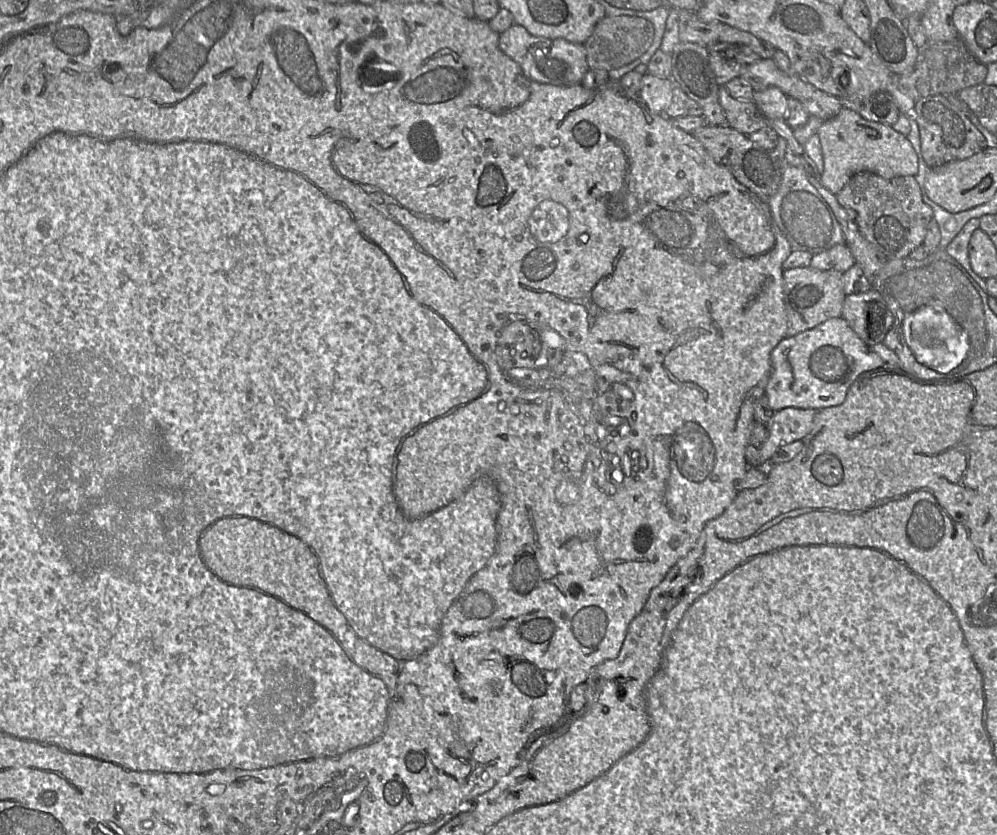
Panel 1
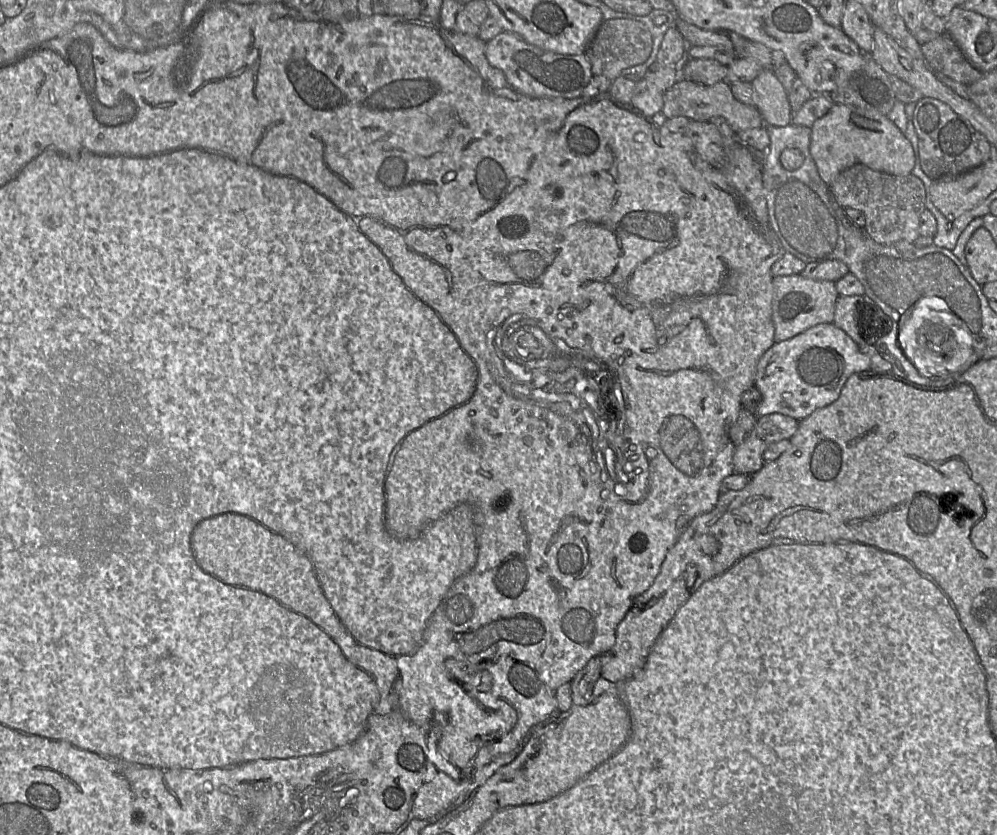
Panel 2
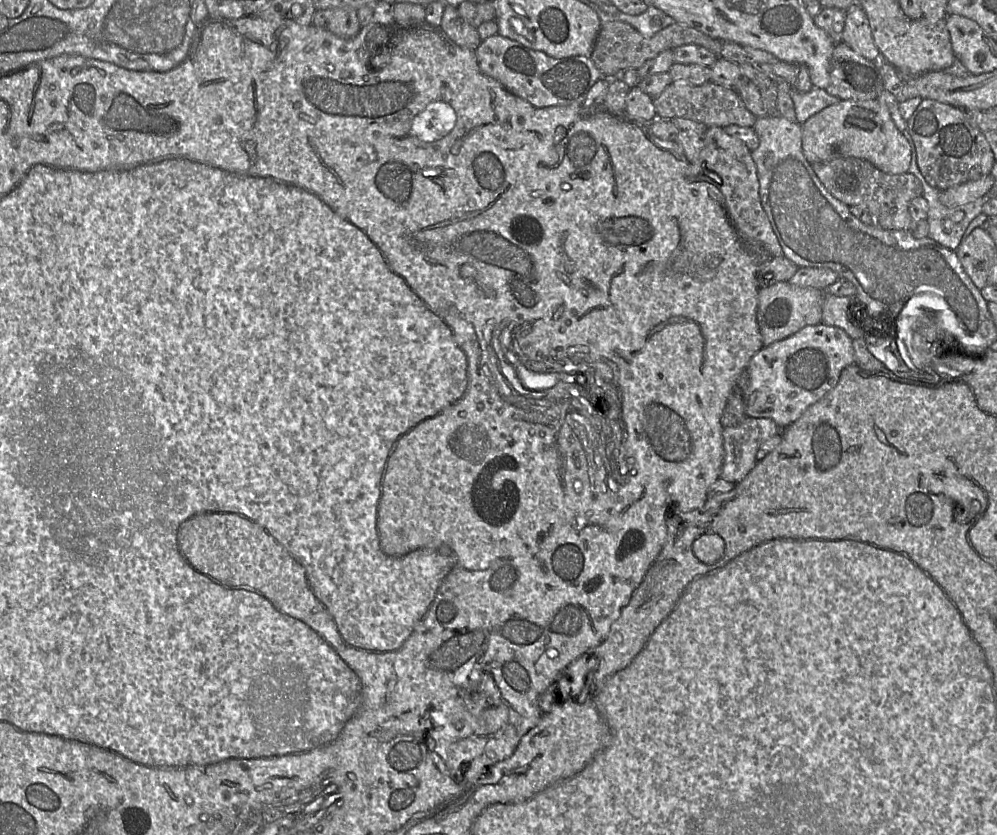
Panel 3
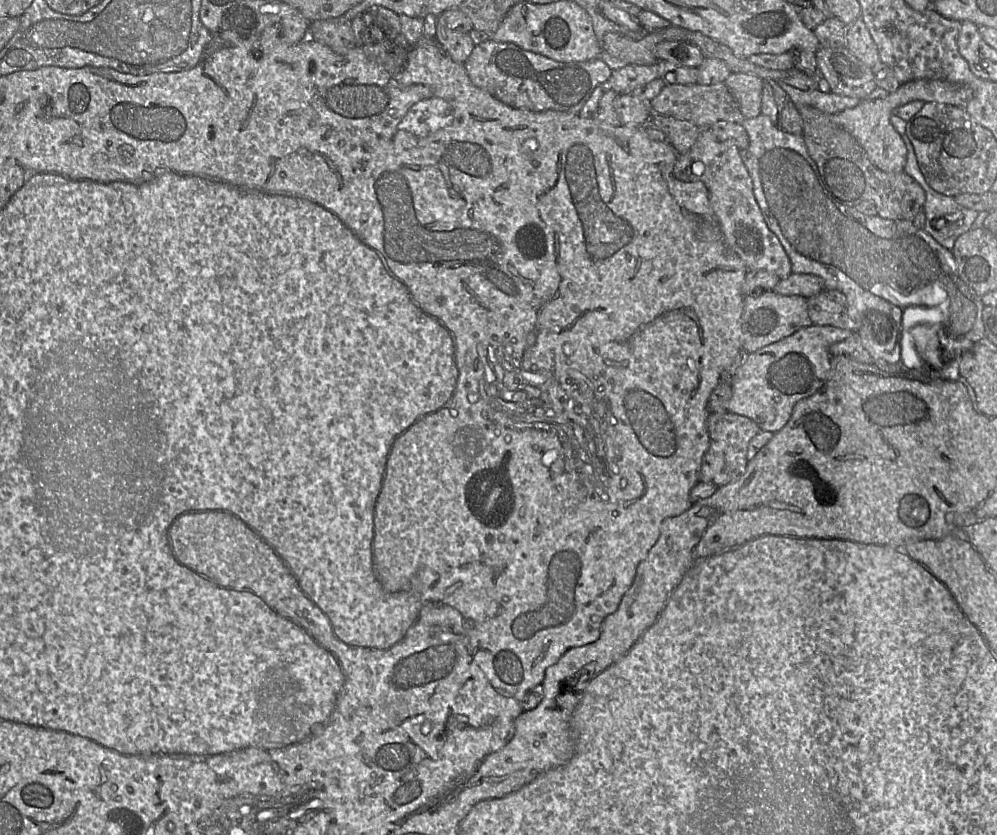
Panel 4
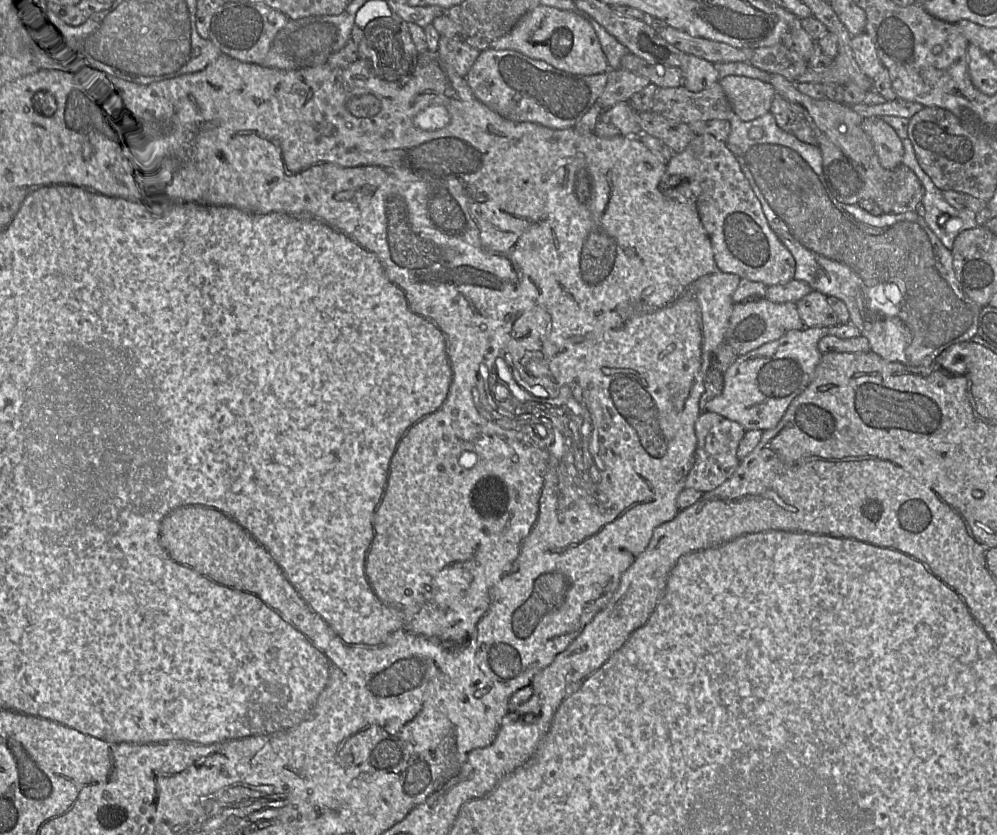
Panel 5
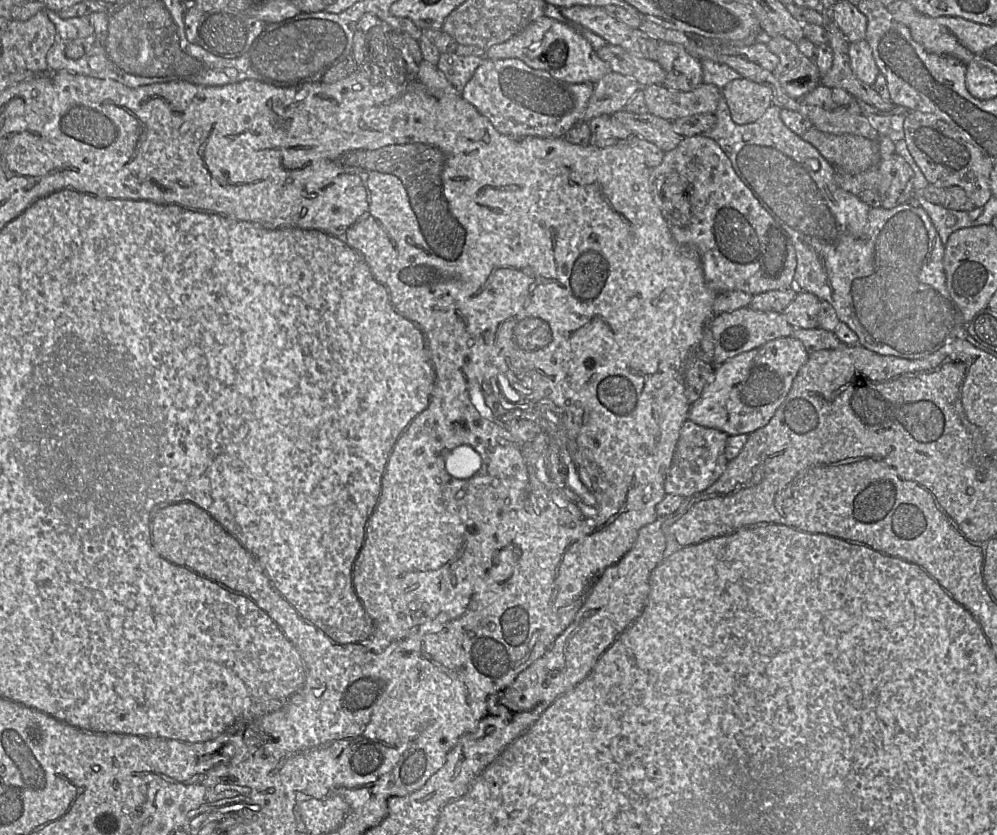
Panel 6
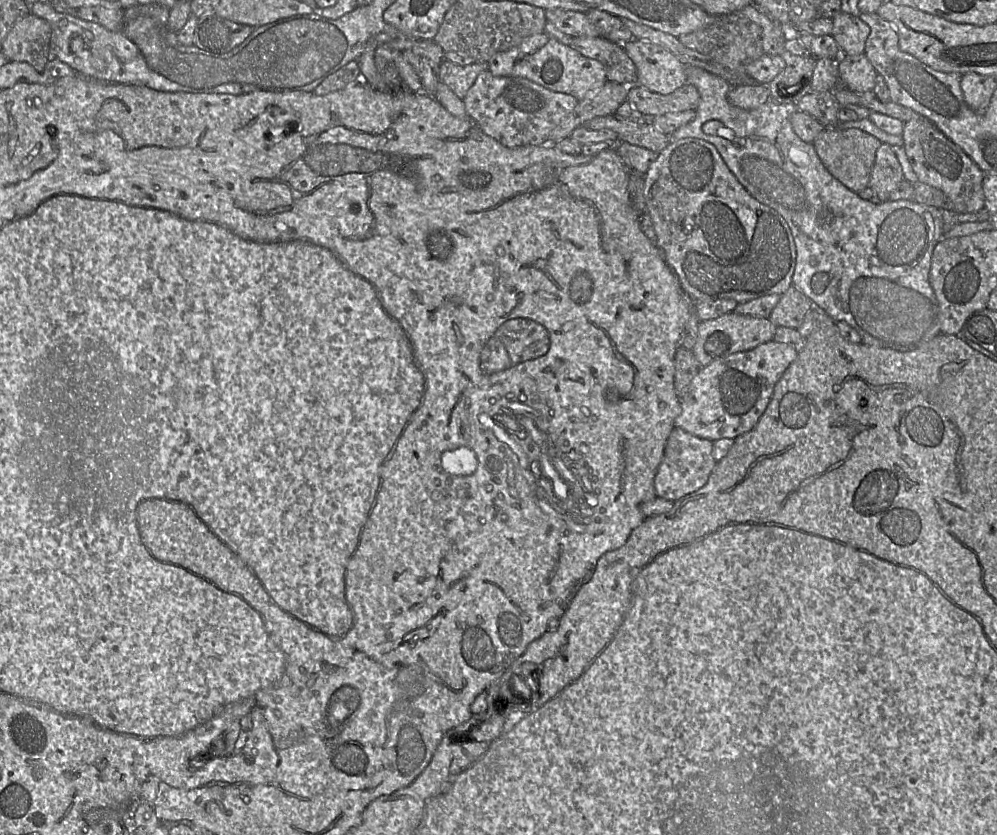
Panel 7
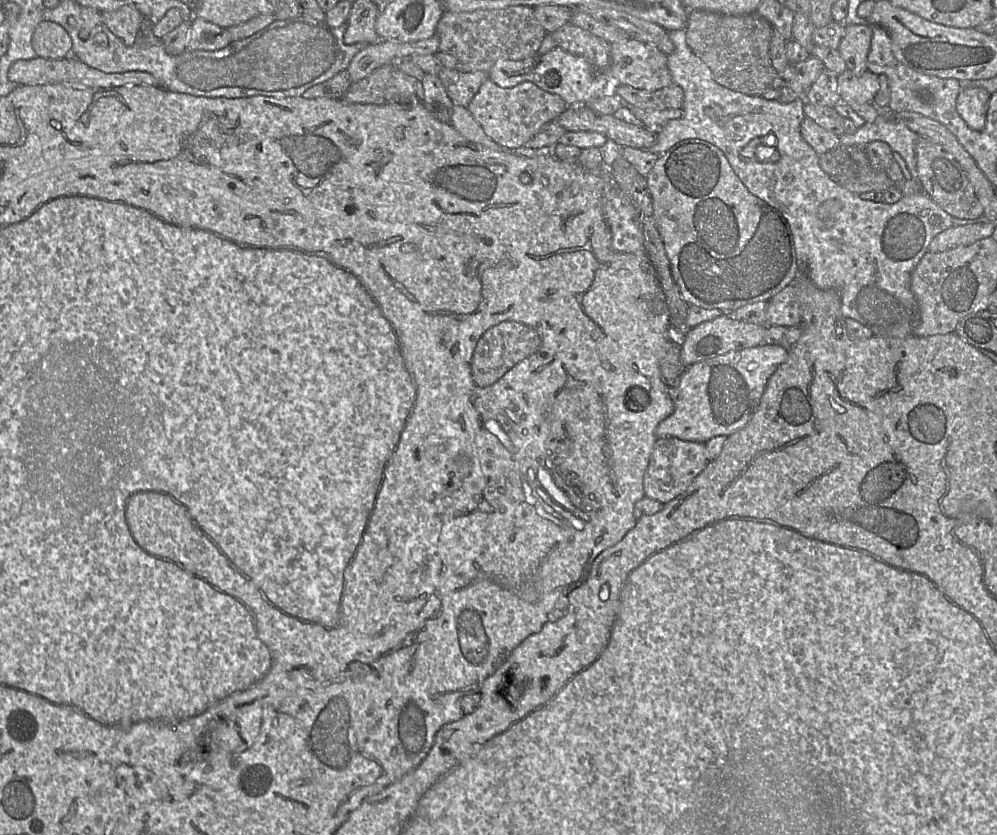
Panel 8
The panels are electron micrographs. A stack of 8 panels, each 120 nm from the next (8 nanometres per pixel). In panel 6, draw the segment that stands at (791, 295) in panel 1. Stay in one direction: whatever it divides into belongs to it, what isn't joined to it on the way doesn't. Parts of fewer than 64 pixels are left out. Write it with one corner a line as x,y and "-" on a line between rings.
750,307
715,314
708,326
714,339
713,363
716,366
738,354
760,347
771,340
791,336
794,331
793,326
782,313
776,311
757,311

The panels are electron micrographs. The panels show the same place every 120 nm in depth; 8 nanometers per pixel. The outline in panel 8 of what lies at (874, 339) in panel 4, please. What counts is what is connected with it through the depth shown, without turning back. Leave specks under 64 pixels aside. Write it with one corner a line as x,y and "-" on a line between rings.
685,29
668,31
668,35
674,44
674,51
668,55
668,68
674,84
677,84
684,90
683,116
678,119
670,120
664,128
656,135
655,144
648,150
663,154
678,142
686,139
701,139
717,146
728,159
731,167
741,182
747,189
762,199
772,207
778,209
786,218
790,225
793,236
794,247
798,258
798,272
805,272
811,281
820,289
834,289
839,292
841,297
841,312
845,318
852,318
861,324
867,326
873,335
881,337
905,338
913,334
914,328
920,321
920,310
918,302
911,291
911,275
921,258
928,251
932,239
942,231
953,227
953,217
939,207
925,192
920,192
910,196
903,196
894,204
878,203
865,201
849,190
839,186
821,169
819,165
819,154
803,139
800,127
804,115
804,98
796,99
789,103
782,103
779,100
767,100
760,95
746,95
741,92
731,90
717,83
707,64
697,57
686,43

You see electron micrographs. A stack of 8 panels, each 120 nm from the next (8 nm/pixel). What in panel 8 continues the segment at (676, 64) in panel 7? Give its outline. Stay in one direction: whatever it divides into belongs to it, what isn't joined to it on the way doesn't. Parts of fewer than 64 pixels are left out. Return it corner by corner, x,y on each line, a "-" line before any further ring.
632,38
611,44
611,64
606,73
613,84
649,92
673,84
668,55
653,45

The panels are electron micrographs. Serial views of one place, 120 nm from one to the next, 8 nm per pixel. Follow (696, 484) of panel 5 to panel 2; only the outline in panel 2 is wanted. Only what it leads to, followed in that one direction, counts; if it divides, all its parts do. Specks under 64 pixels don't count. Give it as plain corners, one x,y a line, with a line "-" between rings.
773,413
759,417
752,432
745,440
735,446
733,455
734,473
752,476
757,473
764,464
763,453
773,443
792,438
798,429
799,421
780,413

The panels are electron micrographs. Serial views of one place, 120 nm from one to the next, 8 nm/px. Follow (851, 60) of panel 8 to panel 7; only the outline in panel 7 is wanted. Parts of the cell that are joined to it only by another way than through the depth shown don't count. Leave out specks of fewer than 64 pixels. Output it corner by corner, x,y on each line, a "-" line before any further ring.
839,12
832,18
832,36
842,54
865,54
865,45
870,34
870,27
859,17

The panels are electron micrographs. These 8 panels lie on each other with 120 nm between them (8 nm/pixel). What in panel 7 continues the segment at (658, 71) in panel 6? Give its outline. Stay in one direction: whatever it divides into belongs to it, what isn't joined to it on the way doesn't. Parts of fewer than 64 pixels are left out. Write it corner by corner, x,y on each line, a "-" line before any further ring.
573,37
570,45
582,55
598,60
606,69
608,81
627,86
637,82
637,69
621,44
600,37

